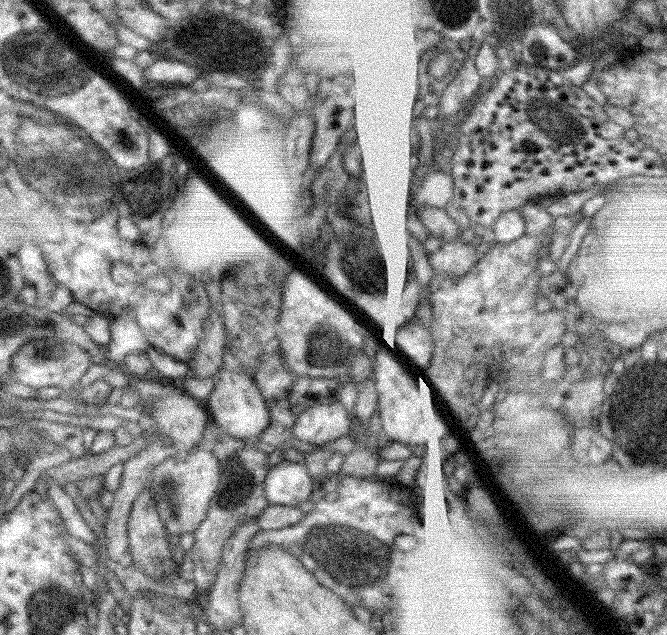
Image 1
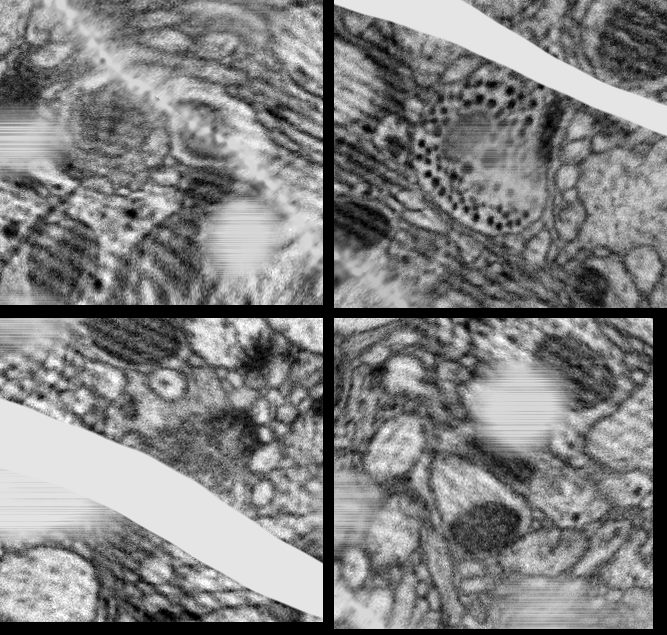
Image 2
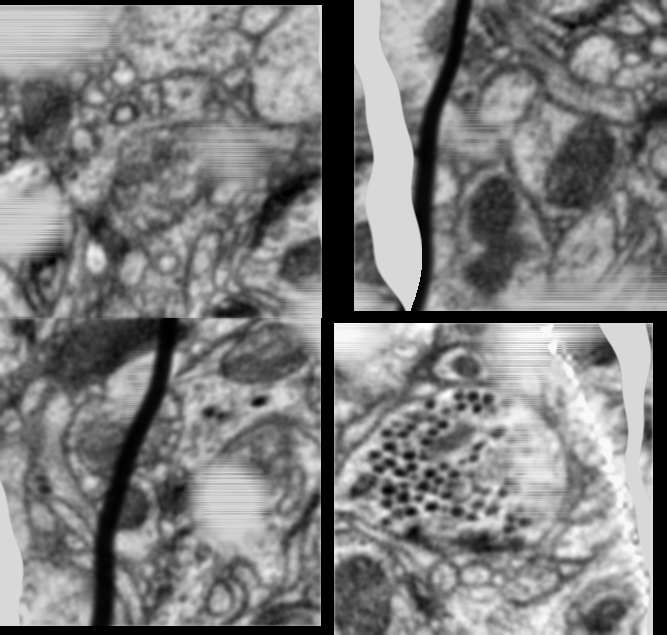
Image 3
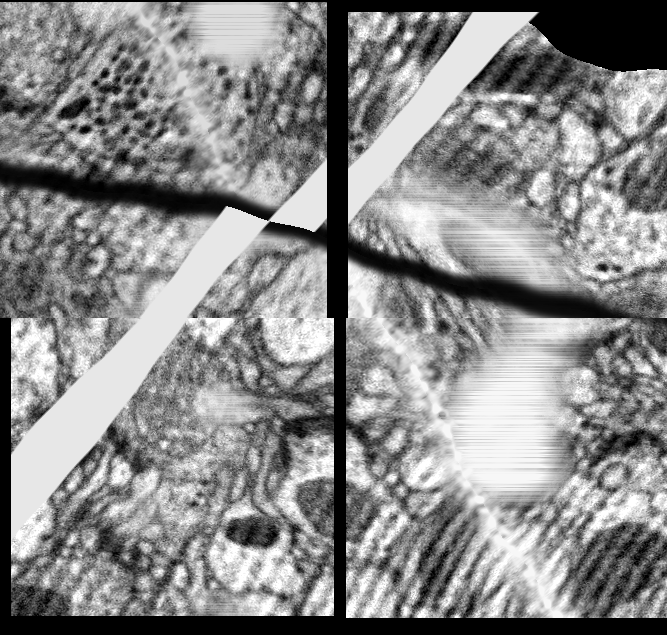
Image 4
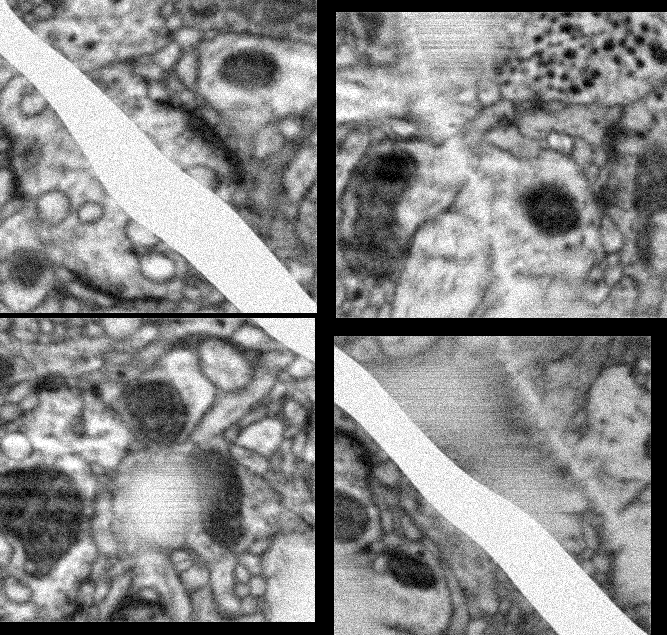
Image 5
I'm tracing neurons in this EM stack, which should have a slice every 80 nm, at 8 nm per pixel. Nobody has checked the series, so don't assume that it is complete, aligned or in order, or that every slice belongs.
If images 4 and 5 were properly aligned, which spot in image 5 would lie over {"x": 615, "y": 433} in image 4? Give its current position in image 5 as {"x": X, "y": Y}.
{"x": 85, "y": 382}

